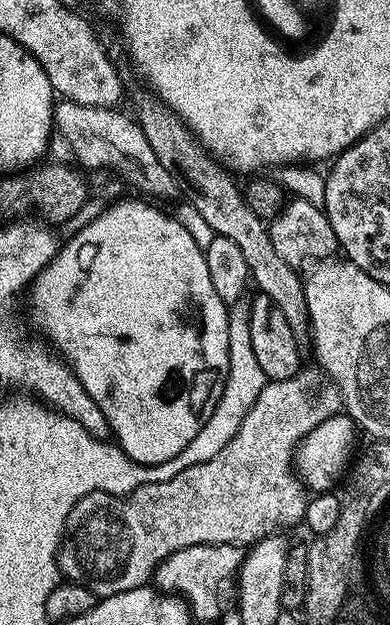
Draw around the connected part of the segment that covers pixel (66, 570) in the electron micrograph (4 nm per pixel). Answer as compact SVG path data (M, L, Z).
M303 367L300 368L297 375L293 375L289 379L268 381L267 386L261 391L261 395L257 395L253 407L249 407L249 415L245 415L245 419L239 428L239 433L233 435L233 439L229 439L229 443L225 443L225 447L221 447L221 451L217 451L217 455L213 455L213 459L209 459L205 463L197 463L193 467L173 475L173 479L169 479L165 483L142 485L126 495L116 495L114 493L85 494L73 507L73 511L69 511L67 516L67 525L63 529L63 540L59 542L60 574L66 580L73 581L77 585L83 585L89 591L93 591L96 598L112 597L121 591L129 591L130 589L146 586L154 578L157 566L166 557L173 555L173 551L181 551L186 545L237 545L247 547L258 541L264 534L271 535L276 531L287 531L283 529L291 529L295 524L300 524L307 510L309 493L293 468L294 451L299 446L299 443L305 439L305 435L309 435L309 431L313 431L313 427L317 427L325 419L335 416L342 409L343 397L339 394L339 388L335 386L330 375L318 367L312 367L312 369Z

